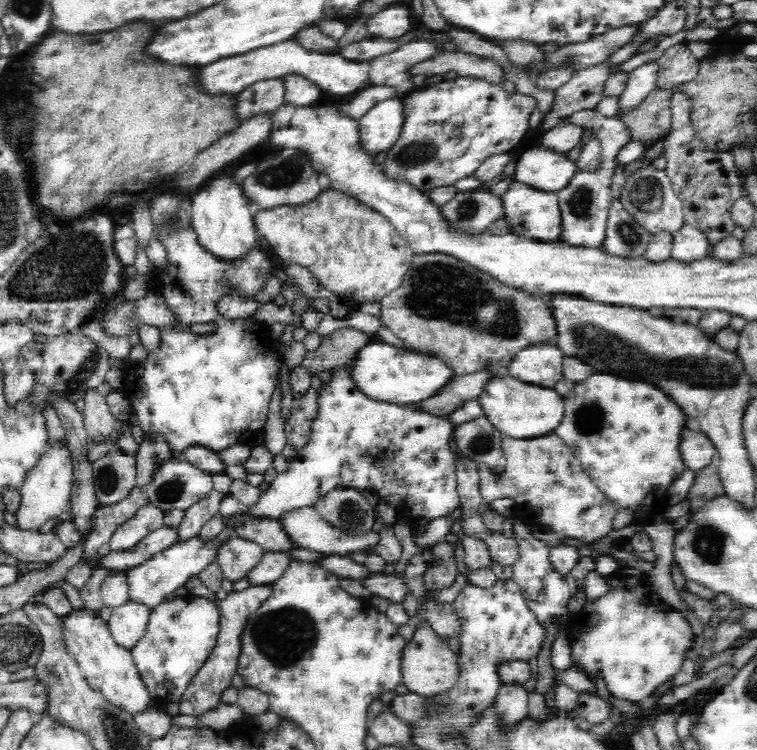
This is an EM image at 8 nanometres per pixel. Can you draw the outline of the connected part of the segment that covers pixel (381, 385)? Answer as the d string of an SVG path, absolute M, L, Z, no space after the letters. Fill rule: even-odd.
M375 339L357 350L350 362L350 374L356 389L366 397L396 405L414 404L436 396L438 390L452 378L452 369L434 355L394 347Z

